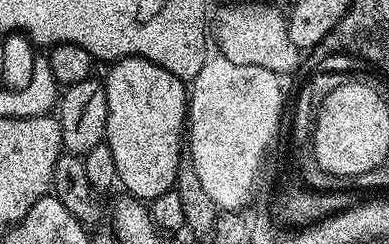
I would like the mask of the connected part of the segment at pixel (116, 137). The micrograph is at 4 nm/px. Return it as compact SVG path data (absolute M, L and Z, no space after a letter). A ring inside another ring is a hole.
M139 57L116 60L110 67L113 68L106 75L103 75L105 97L107 99L107 125L105 126L103 142L111 149L111 157L115 159L115 169L117 170L120 186L125 186L124 190L135 199L152 201L155 197L174 190L177 181L177 170L183 158L183 132L187 127L187 87L179 77L167 73L167 69L163 69L159 65L155 65L151 61L140 59Z

